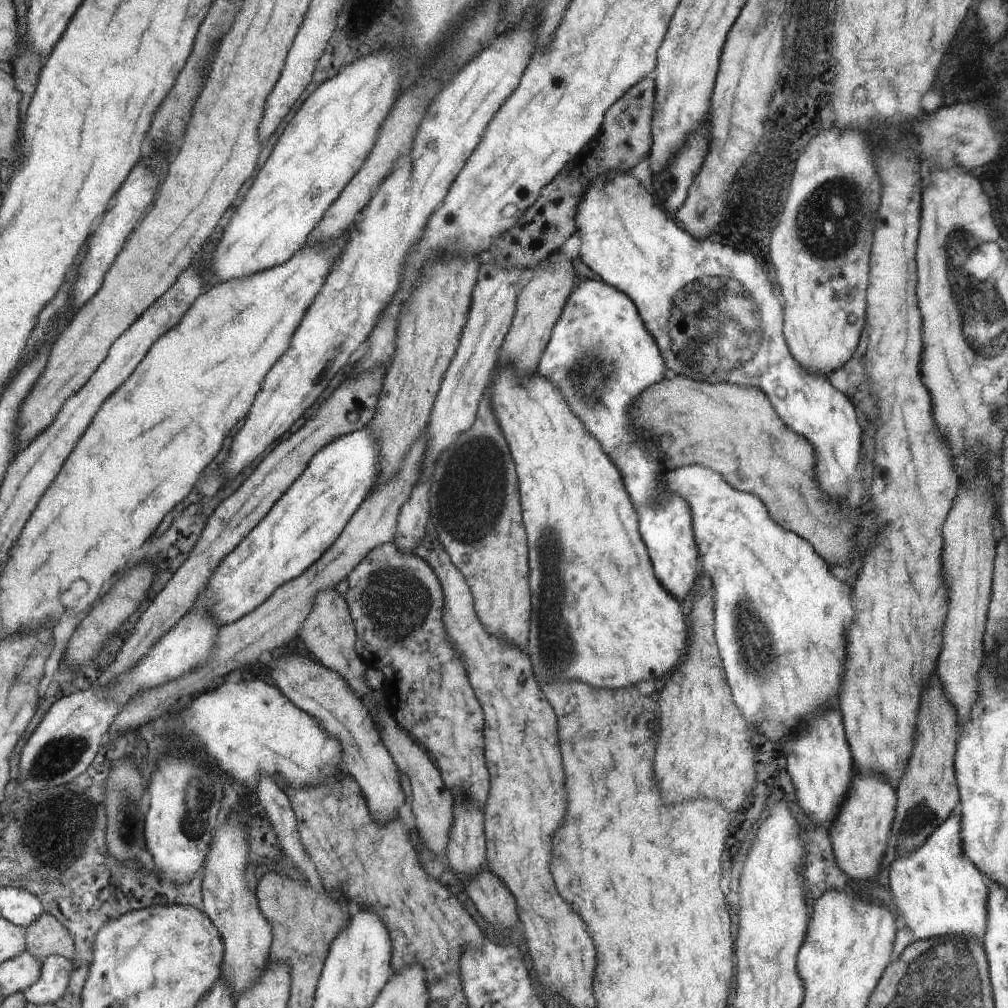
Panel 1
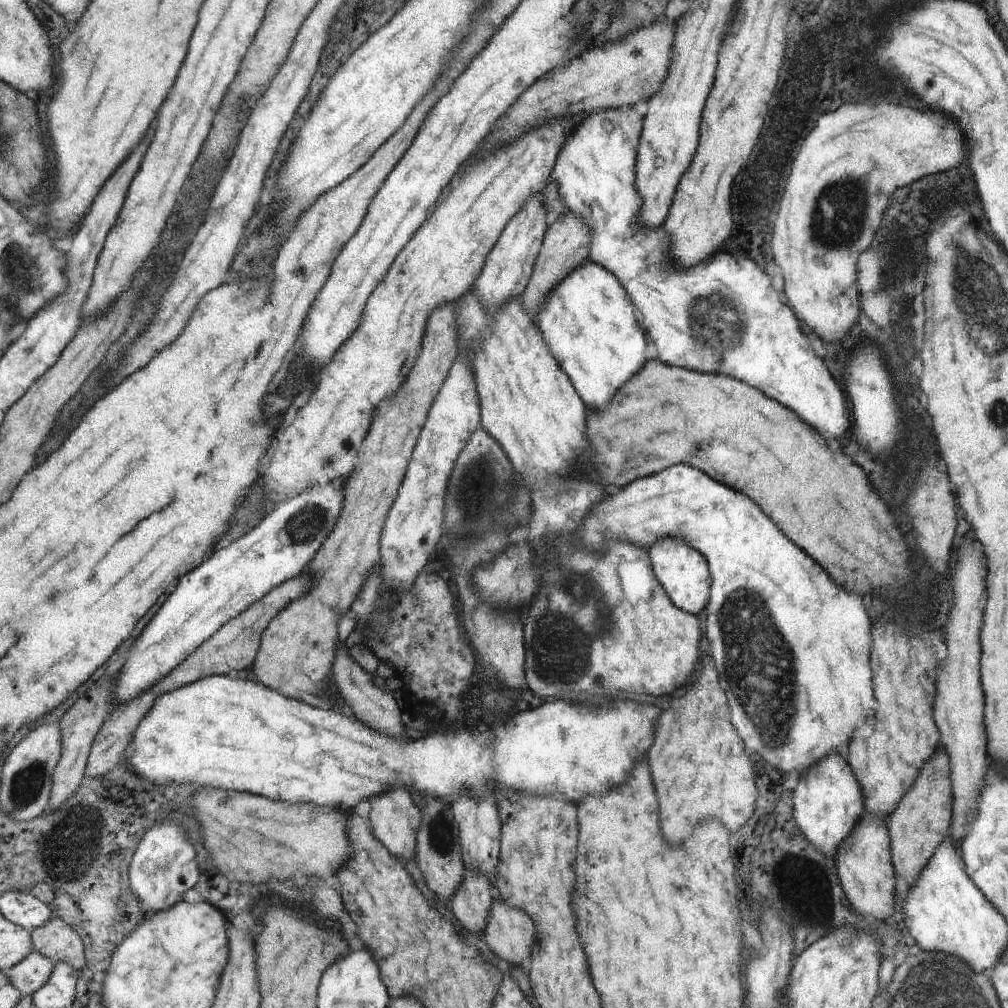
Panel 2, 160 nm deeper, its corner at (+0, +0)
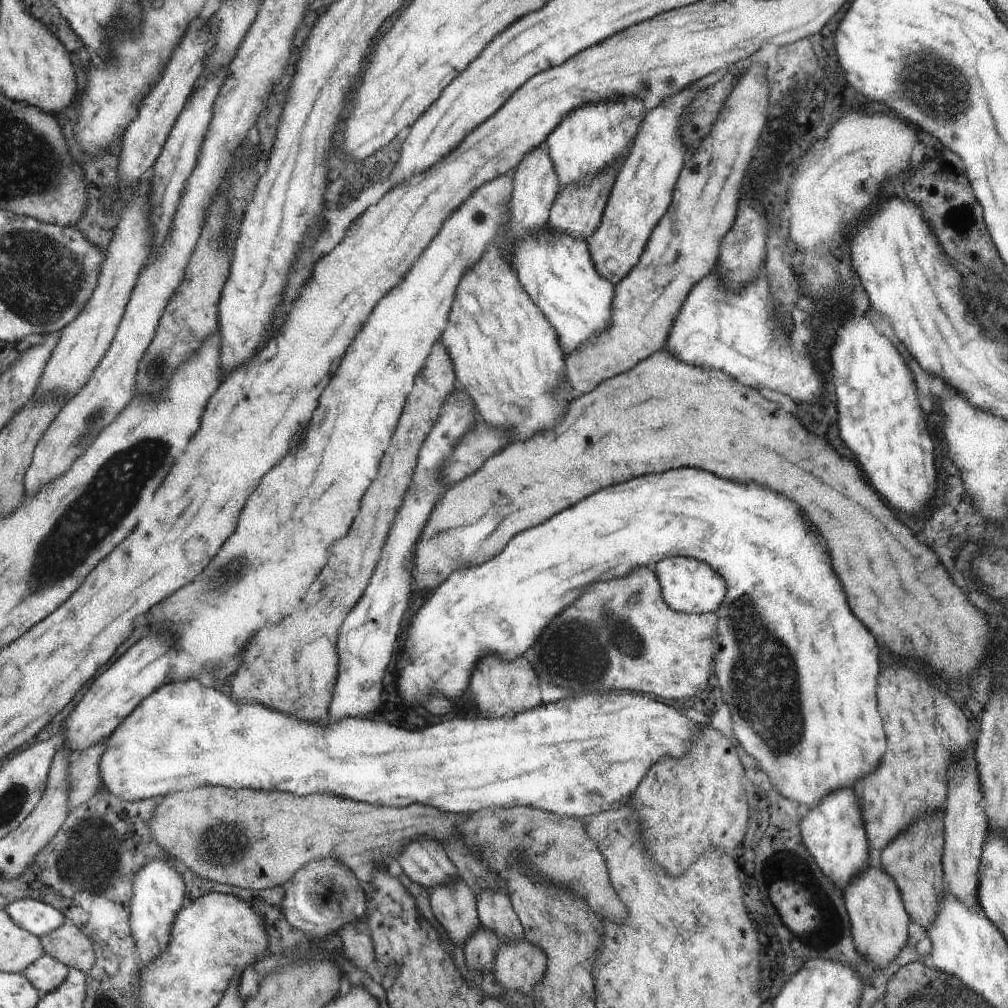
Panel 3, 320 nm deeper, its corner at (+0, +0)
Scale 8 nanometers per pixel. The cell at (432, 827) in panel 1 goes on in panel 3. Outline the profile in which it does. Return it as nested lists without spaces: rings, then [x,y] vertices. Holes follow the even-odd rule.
[[[462,878],[446,885],[427,888],[433,915],[456,945],[465,942],[482,928],[476,897]]]

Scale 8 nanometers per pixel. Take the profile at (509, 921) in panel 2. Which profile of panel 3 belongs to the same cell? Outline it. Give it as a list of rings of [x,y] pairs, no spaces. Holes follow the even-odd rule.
[[[525,938],[518,943],[500,944],[493,974],[503,989],[530,996],[545,977],[547,967],[545,952]]]

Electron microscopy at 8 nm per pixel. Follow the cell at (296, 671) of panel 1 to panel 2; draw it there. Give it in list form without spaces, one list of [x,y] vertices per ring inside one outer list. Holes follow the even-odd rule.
[[[396,787],[385,795],[373,797],[370,800],[370,820],[376,837],[392,856],[402,860],[414,860],[417,855],[417,834],[421,828],[422,816],[420,810],[414,806],[410,794],[404,787]]]

